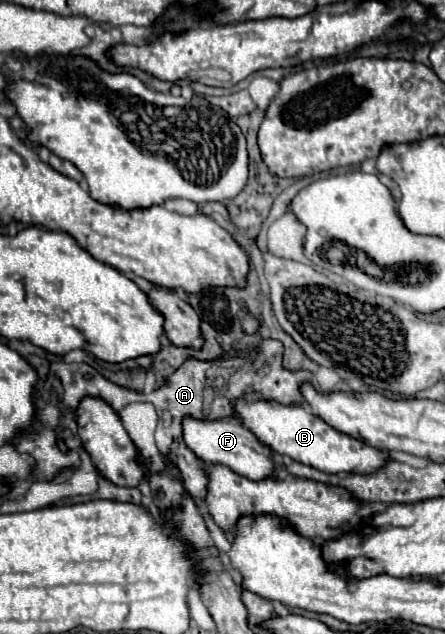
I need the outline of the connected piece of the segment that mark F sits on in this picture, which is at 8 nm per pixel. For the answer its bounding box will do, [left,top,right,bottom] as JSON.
[182,416,274,480]

